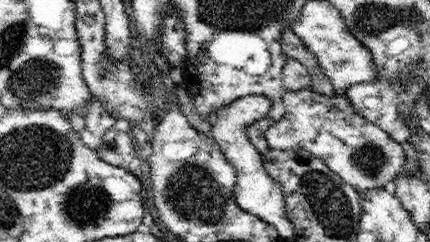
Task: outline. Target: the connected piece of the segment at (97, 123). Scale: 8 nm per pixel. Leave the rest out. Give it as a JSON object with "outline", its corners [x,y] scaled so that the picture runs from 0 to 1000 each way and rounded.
{"outline":[[[212,397],[202,446],[198,446],[198,529],[188,545],[188,579],[226,632],[226,612],[240,587],[244,537],[253,537],[270,496],[237,442],[237,421],[230,421],[219,397]]]}

